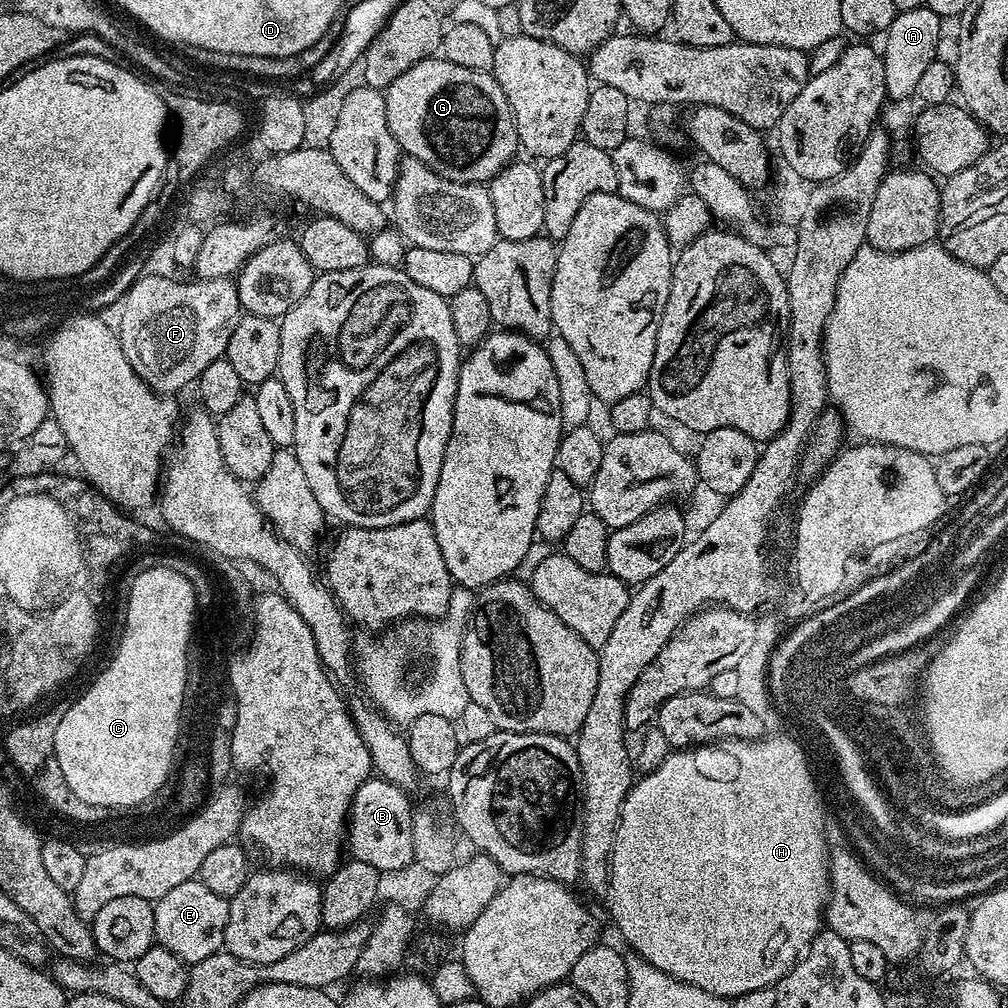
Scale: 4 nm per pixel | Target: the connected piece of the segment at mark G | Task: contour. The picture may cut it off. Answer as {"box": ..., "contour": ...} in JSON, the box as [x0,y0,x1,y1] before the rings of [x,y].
{"box":[383,58,520,185],"contour":[[[429,58],[410,66],[410,70],[406,70],[404,74],[398,74],[398,78],[394,78],[394,82],[390,82],[390,86],[383,89],[383,93],[386,102],[386,122],[390,126],[390,134],[394,134],[394,138],[398,142],[401,153],[405,157],[430,166],[430,170],[434,170],[434,174],[438,174],[450,182],[487,185],[503,168],[508,167],[517,159],[516,148],[518,152],[520,136],[516,133],[516,123],[512,117],[510,106],[506,102],[506,94],[502,94],[502,86],[498,86],[498,82],[493,78],[491,71],[479,72],[474,69],[466,69],[465,66],[455,65],[454,62],[443,58]]]}

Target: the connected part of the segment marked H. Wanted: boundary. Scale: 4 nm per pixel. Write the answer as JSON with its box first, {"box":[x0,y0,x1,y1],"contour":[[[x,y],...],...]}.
{"box":[606,734,826,998],"contour":[[[768,734],[758,740],[743,740],[740,744],[728,739],[715,744],[672,750],[654,771],[643,773],[633,783],[620,808],[620,820],[616,824],[606,887],[608,916],[612,919],[613,926],[632,947],[631,951],[650,962],[650,966],[670,974],[676,980],[704,988],[715,996],[735,998],[764,988],[760,982],[750,978],[748,970],[740,968],[740,950],[756,950],[756,964],[760,962],[762,966],[768,966],[768,972],[774,978],[770,978],[766,986],[781,980],[788,973],[786,966],[790,966],[790,962],[797,963],[804,959],[826,920],[820,909],[820,900],[824,900],[824,844],[820,844],[820,800],[816,800],[816,788],[812,788],[812,780],[808,780],[804,765],[808,752],[805,746],[792,737],[795,735],[778,735],[782,736]]]}

